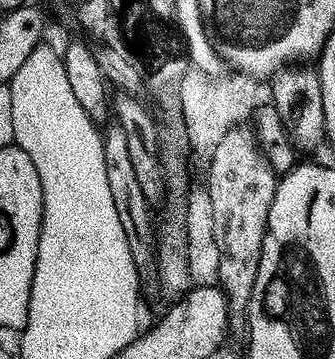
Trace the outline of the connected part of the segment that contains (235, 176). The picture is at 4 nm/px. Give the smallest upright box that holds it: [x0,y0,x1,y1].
[205,125,277,336]

